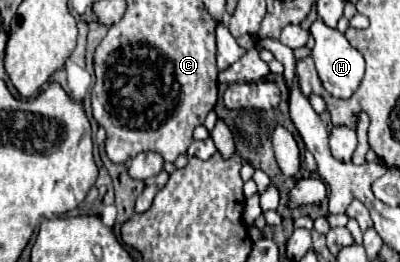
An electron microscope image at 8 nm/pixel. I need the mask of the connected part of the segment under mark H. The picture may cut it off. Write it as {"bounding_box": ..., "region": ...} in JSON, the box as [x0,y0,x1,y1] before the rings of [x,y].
{"bounding_box":[311,19,365,97],"region":[[[315,19],[311,23],[311,35],[315,39],[315,47],[311,51],[311,57],[315,59],[315,67],[319,71],[319,77],[323,81],[323,87],[335,95],[335,97],[351,97],[353,91],[359,87],[363,73],[365,73],[365,59],[361,57],[361,53],[349,45],[349,41],[345,39],[345,35],[341,31],[337,31],[335,27],[325,25],[321,19]]]}

